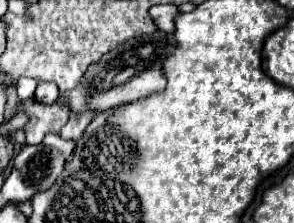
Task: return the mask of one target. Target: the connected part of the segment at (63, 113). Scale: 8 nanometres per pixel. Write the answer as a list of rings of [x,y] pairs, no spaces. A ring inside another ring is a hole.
[[[28,99],[22,103],[20,111],[28,113],[28,123],[24,125],[28,145],[38,145],[46,133],[58,133],[68,121],[68,107],[60,101],[44,105],[36,103],[36,99]]]

